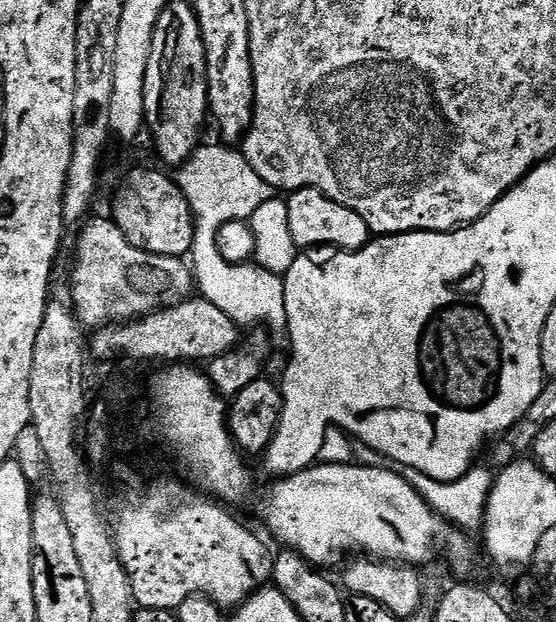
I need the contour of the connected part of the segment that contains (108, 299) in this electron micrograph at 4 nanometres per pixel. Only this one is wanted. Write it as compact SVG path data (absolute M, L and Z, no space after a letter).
M108 224L105 230L84 230L76 242L71 305L85 327L99 328L110 322L143 318L165 306L187 302L193 294L193 271L183 257L171 258L138 251L118 237L112 224Z

